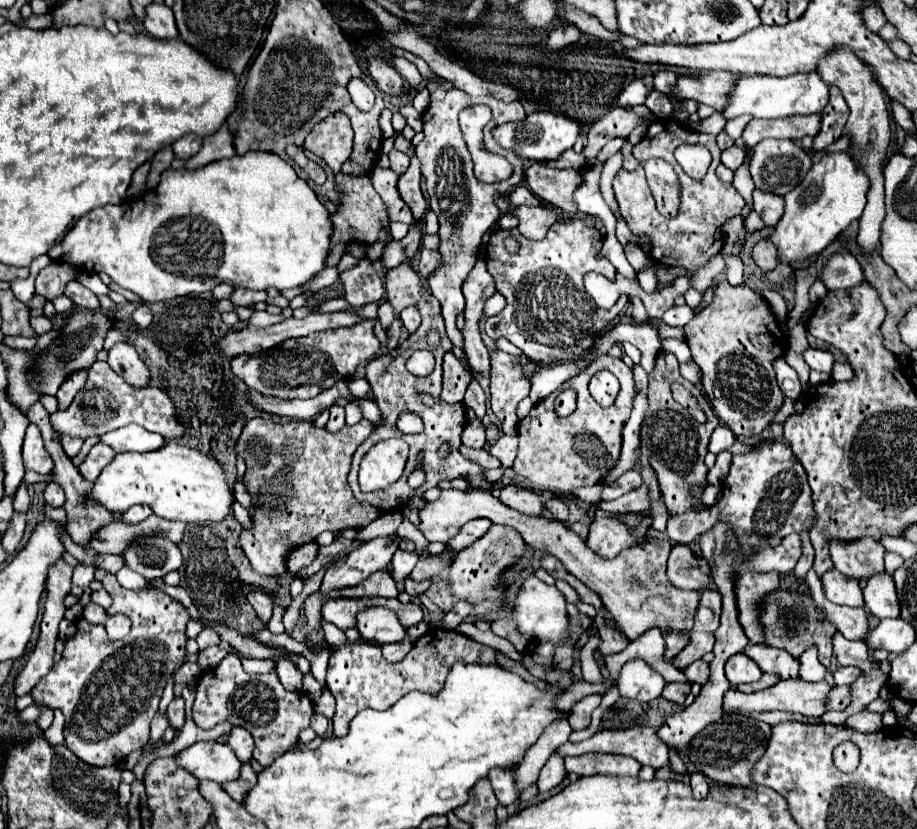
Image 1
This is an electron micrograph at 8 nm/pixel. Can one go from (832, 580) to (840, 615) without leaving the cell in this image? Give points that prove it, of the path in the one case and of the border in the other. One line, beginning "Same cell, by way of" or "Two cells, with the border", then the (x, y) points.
Two cells, with the border (821, 577), (824, 594), (830, 602), (844, 606), (864, 607)

